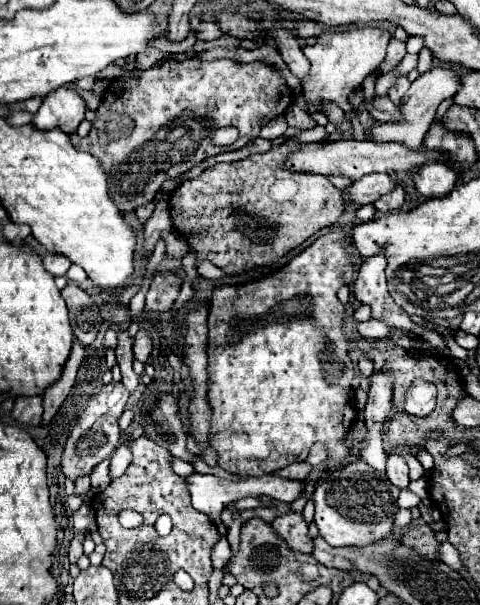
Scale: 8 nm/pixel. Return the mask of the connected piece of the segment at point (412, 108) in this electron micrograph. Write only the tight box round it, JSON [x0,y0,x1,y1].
[369,66,461,150]

